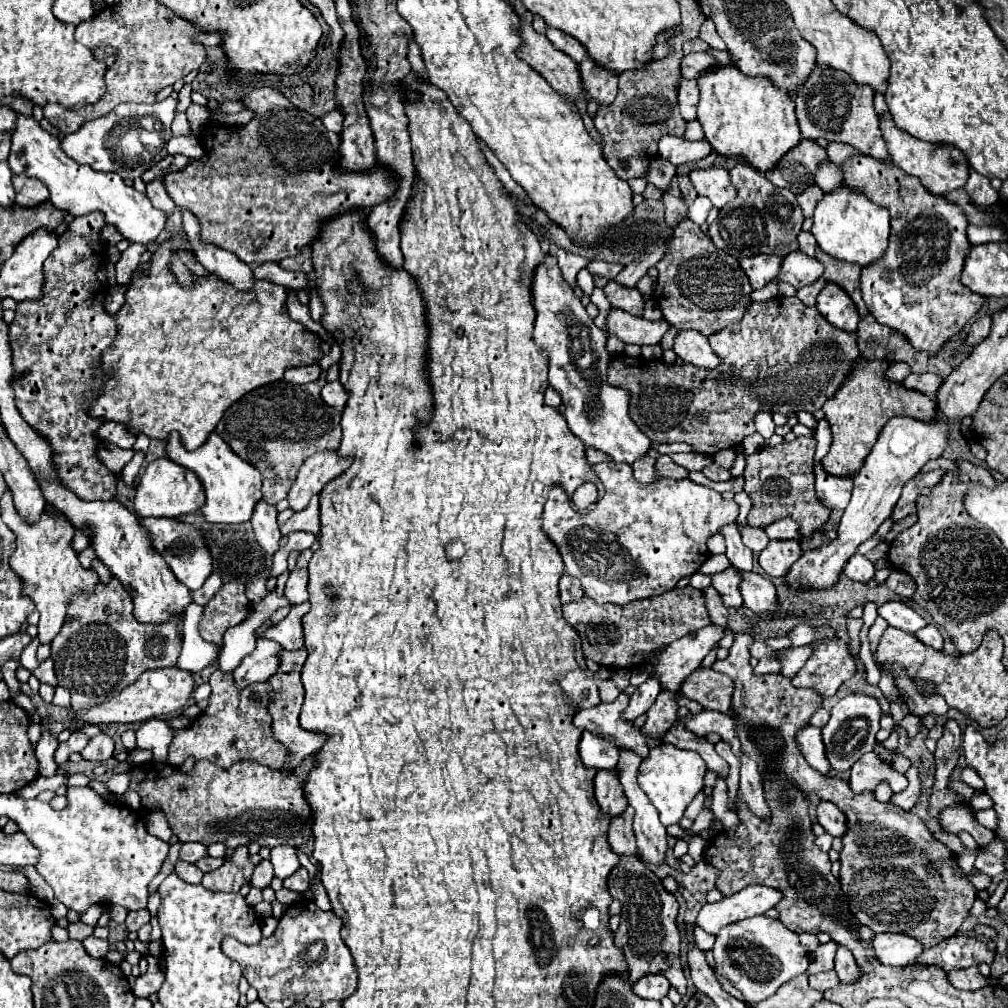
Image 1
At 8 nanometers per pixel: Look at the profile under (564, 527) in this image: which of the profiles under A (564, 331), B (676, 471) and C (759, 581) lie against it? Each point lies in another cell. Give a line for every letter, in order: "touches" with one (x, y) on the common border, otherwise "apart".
A: touches (622, 462)
B: touches (675, 478)
C: apart

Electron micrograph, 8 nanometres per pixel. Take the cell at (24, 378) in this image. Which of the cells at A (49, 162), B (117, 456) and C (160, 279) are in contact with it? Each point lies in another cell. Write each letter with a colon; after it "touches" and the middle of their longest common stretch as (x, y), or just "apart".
A: touches (92, 212)
B: touches (101, 461)
C: touches (111, 345)

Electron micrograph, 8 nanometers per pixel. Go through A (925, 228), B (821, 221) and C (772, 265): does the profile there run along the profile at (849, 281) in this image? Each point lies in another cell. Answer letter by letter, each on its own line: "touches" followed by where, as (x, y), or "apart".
A: touches (861, 292)
B: touches (838, 258)
C: apart

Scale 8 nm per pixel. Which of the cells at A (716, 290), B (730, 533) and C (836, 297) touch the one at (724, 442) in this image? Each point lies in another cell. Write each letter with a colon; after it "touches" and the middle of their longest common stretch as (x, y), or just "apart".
A: touches (733, 323)
B: apart
C: touches (831, 323)

